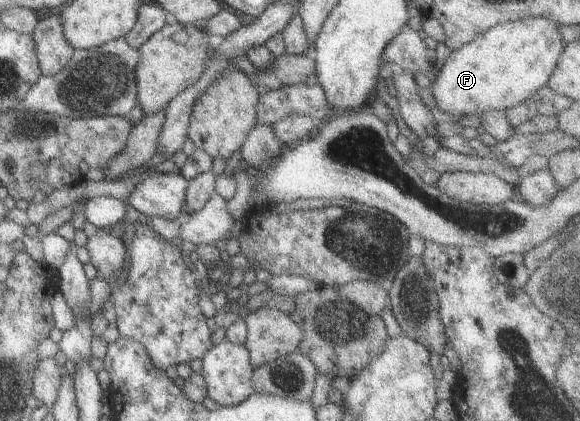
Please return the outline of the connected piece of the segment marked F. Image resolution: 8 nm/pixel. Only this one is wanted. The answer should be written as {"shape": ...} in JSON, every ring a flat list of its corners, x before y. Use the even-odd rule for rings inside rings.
{"shape":[[544,17,494,25,443,60,430,85,436,108,451,114,456,121,465,115,478,116,489,110,505,111,516,106,546,85,563,46,558,25]]}

